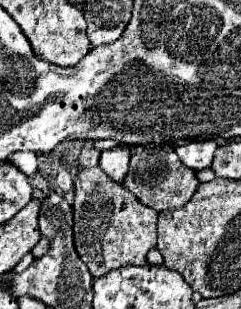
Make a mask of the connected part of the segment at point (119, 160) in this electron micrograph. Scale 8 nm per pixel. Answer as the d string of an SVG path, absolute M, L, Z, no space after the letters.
M118 146L112 150L104 150L100 156L100 168L114 180L122 182L126 172L128 172L128 162L130 162L130 148L128 146Z

